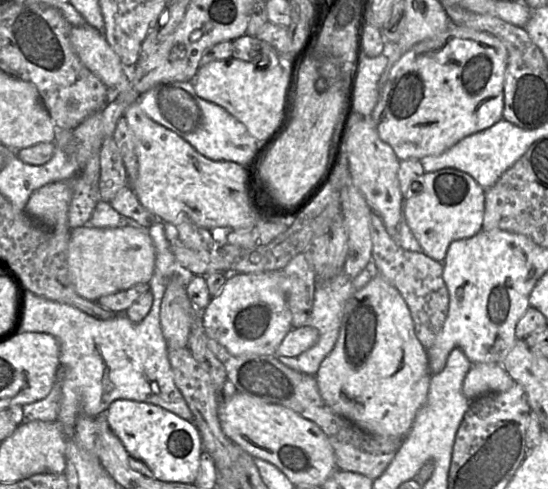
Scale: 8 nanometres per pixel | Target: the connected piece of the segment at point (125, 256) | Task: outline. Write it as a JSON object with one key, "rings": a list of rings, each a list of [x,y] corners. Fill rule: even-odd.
{"rings":[[[80,226],[70,231],[68,270],[70,281],[78,295],[97,301],[100,297],[128,289],[137,283],[149,283],[155,268],[156,250],[145,227],[96,228]]]}

